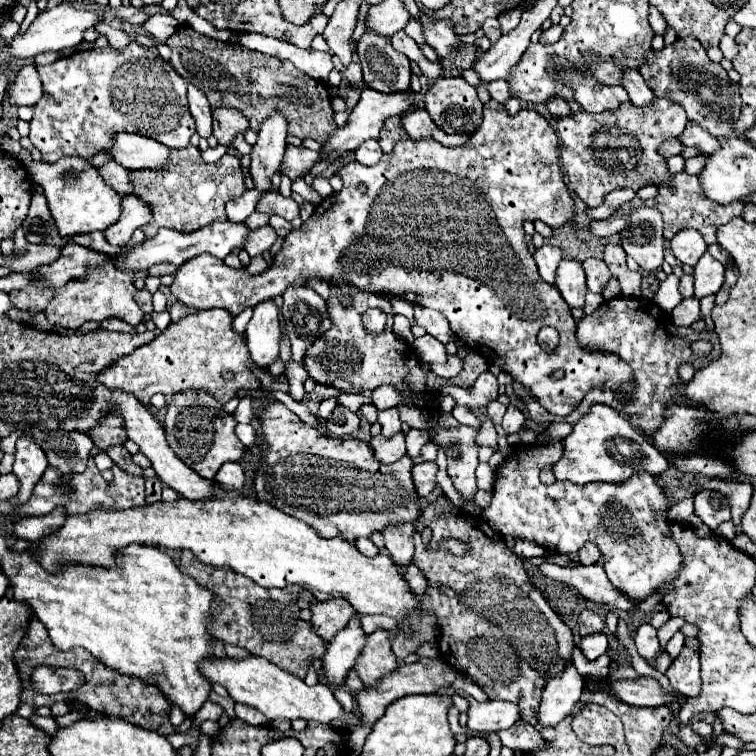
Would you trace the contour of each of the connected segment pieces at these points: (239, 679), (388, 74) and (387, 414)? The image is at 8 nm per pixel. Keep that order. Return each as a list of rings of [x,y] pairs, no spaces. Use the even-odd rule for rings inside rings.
[[[228,656],[226,658],[206,658],[204,662],[200,662],[200,674],[204,674],[204,678],[210,684],[224,686],[236,702],[258,708],[270,720],[304,718],[304,720],[316,720],[316,722],[324,722],[324,724],[328,724],[332,720],[342,720],[348,726],[356,726],[360,722],[360,716],[342,710],[342,706],[338,704],[338,700],[332,694],[332,688],[328,688],[328,684],[318,682],[316,686],[308,686],[304,680],[278,668],[276,664],[272,664],[266,658],[258,658],[258,656],[248,656],[242,660],[228,658]]]
[[[366,32],[358,42],[358,58],[368,88],[384,94],[410,90],[410,60],[396,52],[390,40]]]
[[[396,408],[378,410],[378,424],[382,426],[382,436],[386,436],[386,438],[392,438],[394,434],[398,434],[402,430],[402,422],[398,418]]]

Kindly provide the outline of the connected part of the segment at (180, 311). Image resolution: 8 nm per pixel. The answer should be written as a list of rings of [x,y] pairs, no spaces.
[[[174,302],[174,304],[168,308],[168,312],[170,312],[170,316],[172,316],[172,322],[176,322],[176,320],[180,320],[180,318],[192,314],[192,312],[196,312],[196,310],[190,308],[190,306],[186,306],[186,304],[182,304],[182,302]]]

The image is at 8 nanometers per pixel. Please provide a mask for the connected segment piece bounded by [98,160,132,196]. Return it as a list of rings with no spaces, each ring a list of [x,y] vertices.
[[[106,162],[98,168],[98,174],[104,178],[104,182],[114,188],[118,194],[130,194],[132,192],[132,184],[128,182],[128,170],[120,168],[116,162]]]

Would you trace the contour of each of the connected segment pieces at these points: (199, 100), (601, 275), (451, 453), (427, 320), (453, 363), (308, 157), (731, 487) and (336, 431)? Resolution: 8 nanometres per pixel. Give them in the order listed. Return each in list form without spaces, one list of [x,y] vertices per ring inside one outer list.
[[[188,86],[188,106],[190,114],[196,120],[196,132],[200,138],[210,138],[212,136],[212,114],[210,114],[210,104],[204,92],[200,92],[196,86]]]
[[[588,258],[584,262],[584,270],[586,270],[586,286],[588,286],[588,290],[594,292],[594,294],[600,294],[602,286],[610,280],[608,266],[600,258]]]
[[[434,428],[434,440],[446,448],[446,456],[448,456],[448,476],[452,478],[452,484],[456,488],[456,492],[462,496],[462,500],[472,500],[476,494],[476,476],[474,470],[478,466],[478,446],[474,444],[474,436],[478,432],[474,428]]]
[[[414,306],[414,322],[424,326],[426,332],[432,334],[434,338],[438,338],[442,344],[446,344],[454,338],[446,316],[436,312],[436,310],[428,310],[424,306]]]
[[[448,356],[446,364],[430,364],[430,370],[436,376],[442,376],[442,378],[454,378],[460,372],[460,358],[458,356]]]
[[[286,146],[284,160],[280,164],[280,172],[286,174],[290,180],[300,178],[306,170],[310,170],[318,162],[318,152],[306,150],[306,148],[296,148],[296,146]]]
[[[710,480],[712,482],[712,488],[722,492],[724,496],[728,494],[730,498],[730,510],[731,519],[737,527],[736,535],[741,534],[741,519],[744,510],[748,508],[750,504],[750,496],[752,496],[752,490],[754,486],[750,482],[724,482],[724,480]]]
[[[336,406],[332,416],[326,420],[326,430],[328,430],[328,436],[346,438],[358,430],[358,424],[360,424],[360,418],[354,412],[350,412],[344,406]]]

